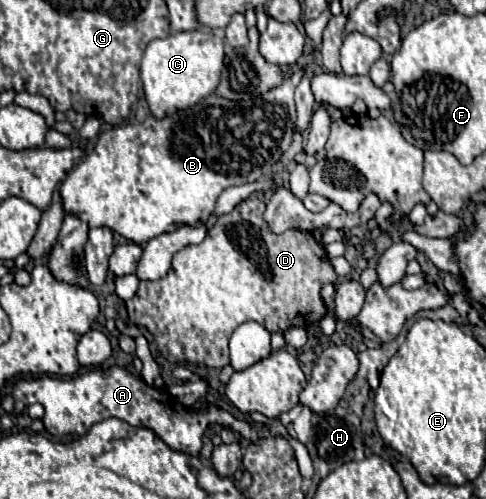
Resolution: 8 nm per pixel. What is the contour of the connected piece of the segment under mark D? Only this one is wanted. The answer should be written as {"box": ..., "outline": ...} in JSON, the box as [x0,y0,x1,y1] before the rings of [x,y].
{"box":[128,196,338,368],"outline":[[[252,196],[244,202],[240,202],[230,214],[224,214],[218,218],[218,222],[212,226],[212,230],[208,230],[208,236],[204,238],[204,242],[196,244],[196,246],[184,246],[184,250],[178,250],[172,258],[172,268],[170,272],[162,278],[162,280],[156,280],[156,282],[140,282],[140,288],[136,292],[136,296],[128,302],[128,322],[130,324],[136,324],[136,326],[144,326],[152,332],[156,344],[158,344],[158,350],[162,352],[162,356],[168,360],[168,362],[188,362],[192,366],[198,366],[198,368],[224,368],[228,364],[228,338],[232,336],[232,332],[248,322],[248,320],[256,320],[258,324],[262,324],[268,332],[284,332],[288,330],[290,326],[310,326],[310,324],[316,324],[322,320],[322,316],[326,314],[326,306],[322,302],[322,296],[320,296],[320,288],[324,284],[334,284],[338,276],[334,272],[334,268],[330,266],[328,262],[328,256],[326,256],[326,250],[314,240],[314,236],[310,232],[302,232],[302,230],[288,230],[284,234],[272,234],[268,230],[268,224],[264,222],[264,200]]]}

